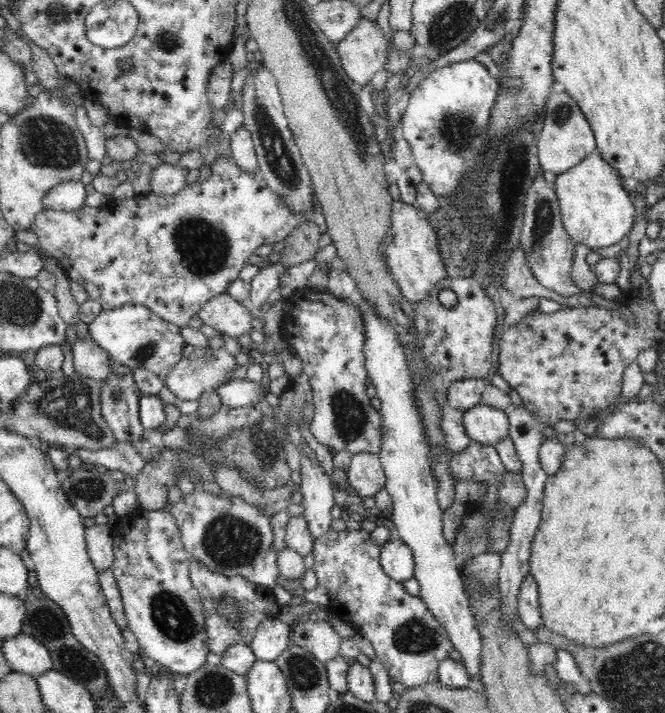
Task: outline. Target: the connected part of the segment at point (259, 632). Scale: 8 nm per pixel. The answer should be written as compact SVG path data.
M268 618L258 626L250 647L257 659L274 661L291 645L290 634L290 624L278 618Z

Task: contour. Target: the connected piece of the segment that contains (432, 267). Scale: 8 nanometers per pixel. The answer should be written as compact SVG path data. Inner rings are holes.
M392 200L392 220L390 221L392 221L390 234L393 234L393 240L384 247L383 251L388 269L400 286L404 298L411 302L420 302L430 296L430 290L438 282L448 277L442 252L440 252L440 238L430 223L416 215L413 205L403 203L401 200Z

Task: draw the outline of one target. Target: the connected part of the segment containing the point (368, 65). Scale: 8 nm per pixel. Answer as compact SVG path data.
M362 19L352 32L337 42L337 52L346 74L364 86L388 61L389 40L378 22Z

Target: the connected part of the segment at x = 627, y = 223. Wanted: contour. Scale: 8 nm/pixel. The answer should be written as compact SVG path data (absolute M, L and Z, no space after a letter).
M596 149L576 166L556 176L554 191L558 195L564 228L574 243L586 244L592 251L608 248L628 236L635 222L635 204L622 185L620 173L608 164Z

